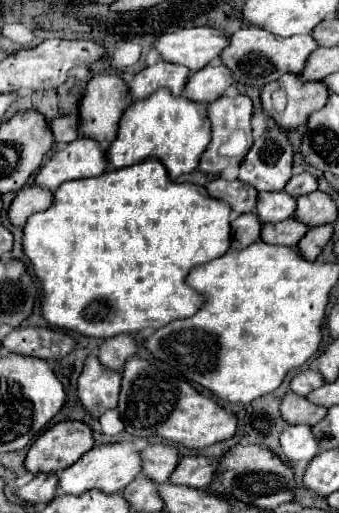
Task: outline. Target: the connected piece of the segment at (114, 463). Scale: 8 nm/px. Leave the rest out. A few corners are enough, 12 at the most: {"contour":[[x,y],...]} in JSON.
{"contour":[[131,442],[103,444],[61,470],[59,490],[119,494],[141,472]]}

